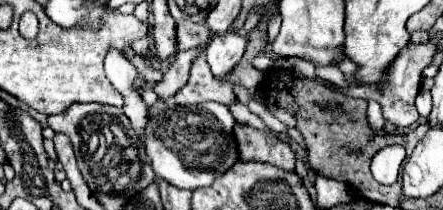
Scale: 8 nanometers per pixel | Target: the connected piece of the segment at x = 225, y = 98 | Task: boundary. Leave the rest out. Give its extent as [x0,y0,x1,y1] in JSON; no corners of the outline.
[174,54,238,106]

